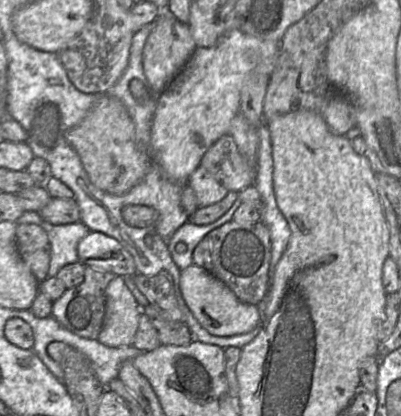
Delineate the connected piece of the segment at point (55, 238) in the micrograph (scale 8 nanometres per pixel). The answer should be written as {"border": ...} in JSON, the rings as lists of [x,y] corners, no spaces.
{"border":[[[38,212],[24,213],[17,219],[17,224],[36,224],[48,235],[51,245],[50,264],[47,278],[53,278],[67,264],[79,262],[77,247],[90,229],[81,221],[54,225],[45,221]]]}

